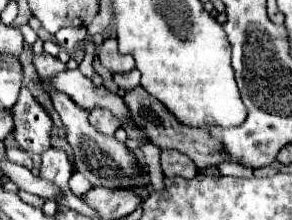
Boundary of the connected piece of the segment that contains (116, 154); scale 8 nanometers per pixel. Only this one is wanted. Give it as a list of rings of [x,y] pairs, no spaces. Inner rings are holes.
[[[51,93],[51,101],[65,125],[65,131],[67,131],[67,143],[71,145],[73,149],[73,155],[75,155],[75,169],[91,183],[91,185],[103,185],[103,187],[119,187],[119,179],[117,179],[117,169],[123,165],[123,187],[135,187],[135,191],[139,191],[139,197],[145,201],[149,197],[149,177],[147,173],[139,167],[137,163],[137,157],[127,149],[125,143],[117,141],[115,137],[107,137],[99,131],[95,131],[95,127],[91,127],[89,119],[87,119],[87,111],[77,107],[67,95],[61,95],[61,93]],[[105,155],[111,155],[109,163],[105,161],[97,161],[97,157],[105,157]]]

